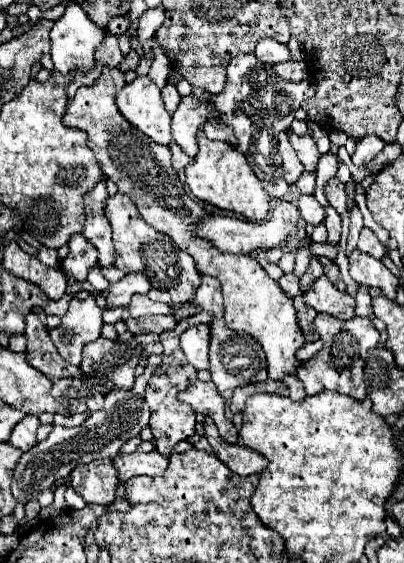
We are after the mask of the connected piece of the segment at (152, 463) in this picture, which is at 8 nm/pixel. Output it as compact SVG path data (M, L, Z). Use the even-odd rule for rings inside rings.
M156 451L150 453L128 453L128 455L118 455L112 459L116 471L118 471L118 479L120 481L128 481L130 477L136 475L150 475L156 477L158 473L164 473L168 467L168 457L162 457Z

